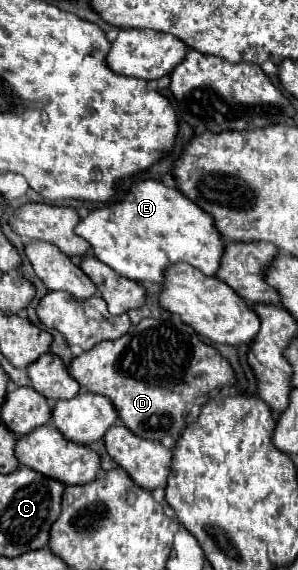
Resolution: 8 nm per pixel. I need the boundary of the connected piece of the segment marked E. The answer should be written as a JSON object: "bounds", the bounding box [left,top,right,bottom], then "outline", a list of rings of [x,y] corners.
{"bounds":[77,180,225,286],"outline":[[[143,180],[131,186],[129,194],[105,208],[93,210],[87,218],[83,218],[77,224],[77,234],[83,236],[87,242],[91,242],[91,248],[97,256],[97,260],[111,266],[121,276],[135,280],[135,282],[153,282],[163,286],[165,284],[165,272],[175,262],[187,262],[193,268],[201,270],[203,274],[215,276],[221,264],[221,256],[225,252],[225,244],[221,240],[221,234],[215,232],[215,220],[211,214],[195,206],[195,202],[187,200],[177,188],[167,188],[163,182],[157,180]]]}

